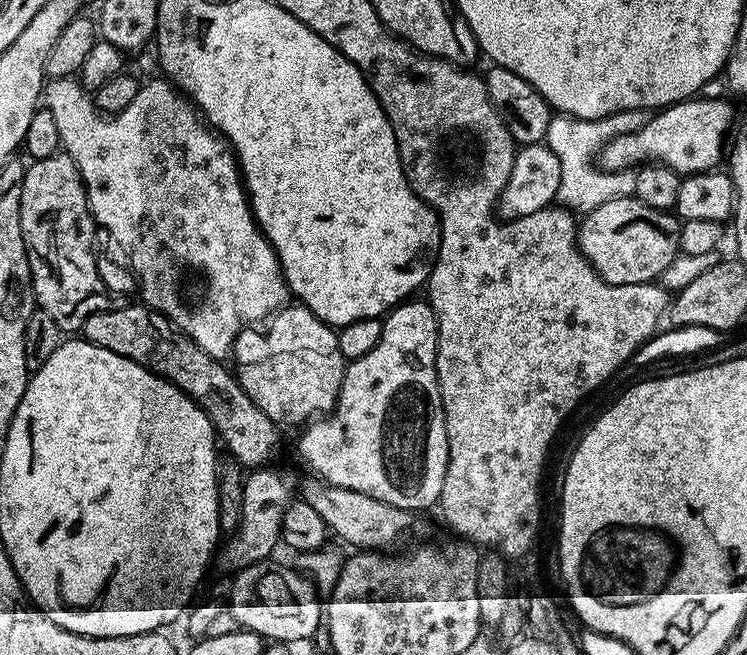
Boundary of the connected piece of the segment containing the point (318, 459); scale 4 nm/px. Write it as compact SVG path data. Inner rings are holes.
M409 299L407 302L397 304L391 312L383 317L382 338L378 338L378 346L370 350L370 354L362 354L362 358L351 361L344 369L342 378L342 390L338 394L338 402L331 412L313 419L311 423L303 429L304 432L297 442L296 448L300 451L300 456L304 459L312 474L319 479L334 486L342 486L350 490L358 490L358 494L370 494L370 498L378 498L390 506L407 508L409 510L421 510L428 508L439 501L442 494L442 482L446 478L446 466L448 465L448 439L446 438L446 422L444 421L444 407L442 406L442 394L438 390L438 374L436 373L436 339L438 338L438 326L436 325L436 315L432 305L423 299Z

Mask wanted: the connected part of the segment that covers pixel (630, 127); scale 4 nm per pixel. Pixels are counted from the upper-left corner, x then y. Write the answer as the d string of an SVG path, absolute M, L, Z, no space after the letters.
M643 111L615 112L597 120L579 120L577 116L563 114L553 115L543 143L547 144L550 150L554 150L554 154L558 154L558 162L562 162L562 182L558 182L555 203L573 214L587 214L602 206L602 202L633 195L636 191L636 172L606 172L600 167L598 157L600 149L609 144L615 136L640 131L645 119Z

